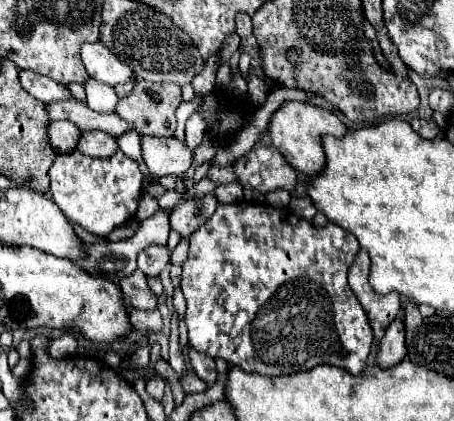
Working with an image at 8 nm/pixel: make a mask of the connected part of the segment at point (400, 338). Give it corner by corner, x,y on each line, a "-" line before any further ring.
397,317
385,331
379,351
377,351
377,365
381,367
391,367
397,365
405,359
407,347
405,347
405,327
403,327
403,317

